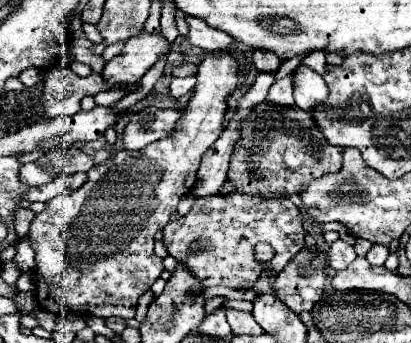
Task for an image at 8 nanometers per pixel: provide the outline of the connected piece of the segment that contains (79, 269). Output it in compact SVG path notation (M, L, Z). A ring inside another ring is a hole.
M218 52L216 58L204 58L198 66L196 80L190 100L180 112L180 122L176 122L176 130L168 134L168 138L156 140L138 152L120 150L108 162L92 166L92 170L88 170L88 182L82 188L74 194L60 194L50 200L48 208L32 220L30 236L36 252L36 298L46 312L62 314L68 310L82 310L98 318L122 316L130 320L136 314L142 292L160 278L164 262L154 254L154 234L166 226L180 198L192 190L202 154L224 130L228 98L242 80L238 56L234 52Z

